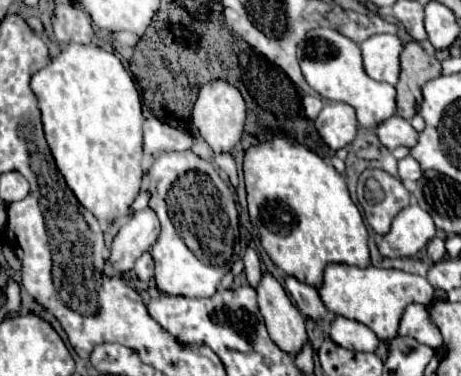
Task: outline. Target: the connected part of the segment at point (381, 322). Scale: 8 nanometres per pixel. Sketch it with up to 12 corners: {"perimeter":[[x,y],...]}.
{"perimeter":[[328,263],[318,295],[334,315],[396,337],[426,277]]}

